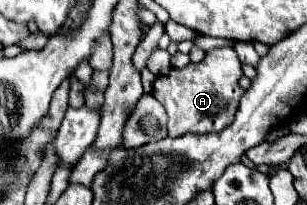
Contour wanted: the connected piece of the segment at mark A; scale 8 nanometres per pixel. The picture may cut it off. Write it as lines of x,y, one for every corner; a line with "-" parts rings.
233,47
211,49
205,53
201,63
189,63
183,69
173,69
169,75
157,77
153,97
169,115
169,137
181,137
185,133
211,133
231,125
239,109
239,99
245,93
239,85
241,77
241,63

